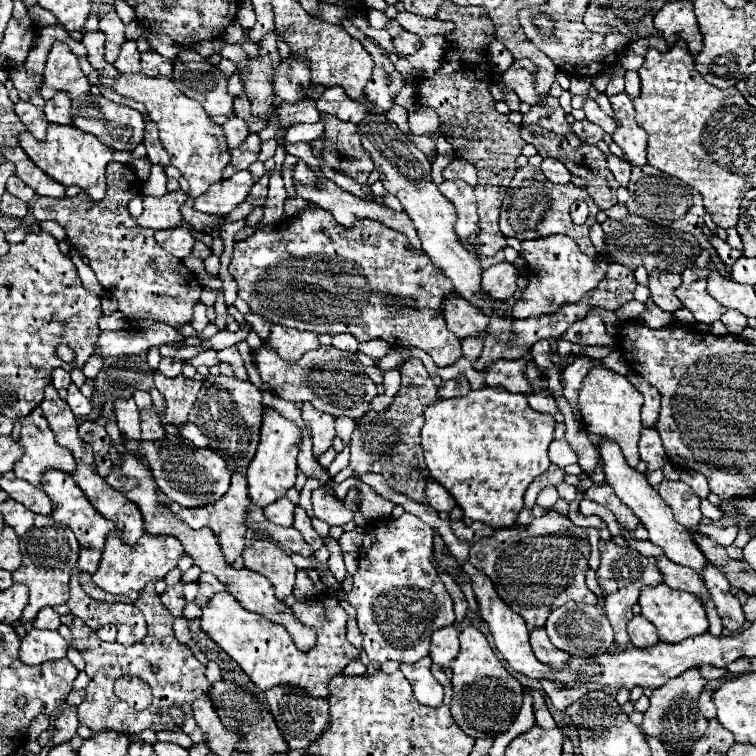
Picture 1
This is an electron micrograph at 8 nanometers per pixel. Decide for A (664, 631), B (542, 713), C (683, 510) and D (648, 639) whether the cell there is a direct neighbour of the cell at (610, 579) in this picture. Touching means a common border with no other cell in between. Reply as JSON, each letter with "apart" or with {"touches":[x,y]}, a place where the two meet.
{"A":{"touches":[644,586]},"B":"apart","C":"apart","D":{"touches":[627,631]}}

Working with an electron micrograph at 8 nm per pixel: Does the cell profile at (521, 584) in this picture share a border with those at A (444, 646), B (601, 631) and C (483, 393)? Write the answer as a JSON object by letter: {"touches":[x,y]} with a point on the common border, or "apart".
{"A":"apart","B":{"touches":[566,603]},"C":{"touches":[505,527]}}

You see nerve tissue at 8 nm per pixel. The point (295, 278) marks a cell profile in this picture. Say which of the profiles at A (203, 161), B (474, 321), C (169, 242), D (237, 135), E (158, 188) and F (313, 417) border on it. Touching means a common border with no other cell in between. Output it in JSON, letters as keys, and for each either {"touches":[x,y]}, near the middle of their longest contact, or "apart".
{"A":"apart","B":{"touches":[445,319]},"C":"apart","D":"apart","E":"apart","F":"apart"}

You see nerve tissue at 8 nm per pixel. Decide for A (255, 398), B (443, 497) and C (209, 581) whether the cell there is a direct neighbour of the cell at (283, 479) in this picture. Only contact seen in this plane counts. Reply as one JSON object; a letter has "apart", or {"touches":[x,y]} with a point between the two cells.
{"A":{"touches":[258,440]},"B":"apart","C":"apart"}

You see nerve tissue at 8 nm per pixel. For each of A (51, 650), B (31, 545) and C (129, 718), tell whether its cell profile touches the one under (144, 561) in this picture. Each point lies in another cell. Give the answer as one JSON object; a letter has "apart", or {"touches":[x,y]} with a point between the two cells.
{"A":"apart","B":"apart","C":{"touches":[142,589]}}

